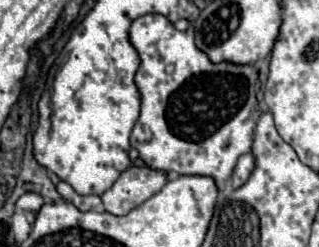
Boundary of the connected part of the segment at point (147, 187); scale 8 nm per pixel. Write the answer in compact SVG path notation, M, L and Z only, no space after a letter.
M131 166L119 176L119 180L107 192L103 192L101 196L103 206L109 214L125 216L141 202L157 194L167 184L167 180L169 180L167 172L153 170L149 166L143 168Z

